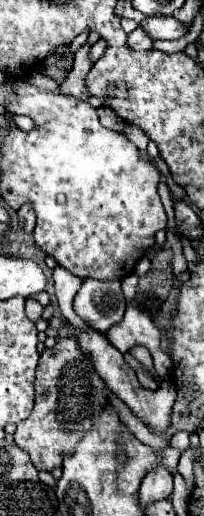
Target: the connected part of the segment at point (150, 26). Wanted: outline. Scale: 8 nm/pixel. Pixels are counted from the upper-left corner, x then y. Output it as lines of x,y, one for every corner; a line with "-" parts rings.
147,16
141,28
151,40
177,40
187,34
187,26
177,22
173,16

